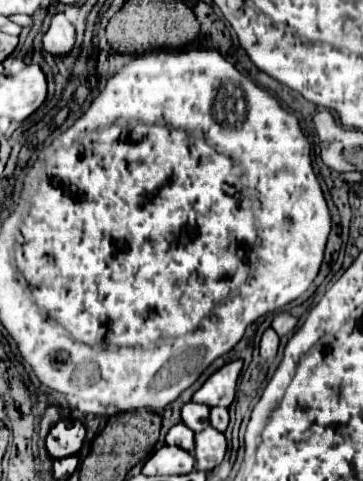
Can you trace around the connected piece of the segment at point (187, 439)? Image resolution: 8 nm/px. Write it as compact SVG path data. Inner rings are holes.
M178 423L168 431L166 443L168 445L178 445L178 447L192 453L194 451L194 431L190 427L186 427L184 423Z

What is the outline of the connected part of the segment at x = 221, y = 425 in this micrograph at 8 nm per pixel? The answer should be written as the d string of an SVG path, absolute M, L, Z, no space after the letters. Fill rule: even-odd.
M212 407L210 409L210 425L218 431L226 431L228 427L228 409L226 407Z

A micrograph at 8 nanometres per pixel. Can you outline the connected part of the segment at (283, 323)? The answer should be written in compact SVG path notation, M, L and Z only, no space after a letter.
M282 311L282 313L278 313L278 315L274 317L274 321L272 321L272 329L282 337L282 335L288 335L288 333L296 327L296 323L298 323L298 319L296 319L294 315Z

